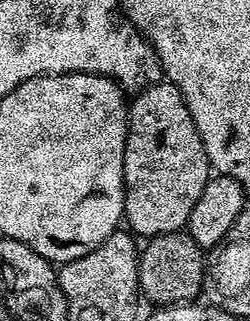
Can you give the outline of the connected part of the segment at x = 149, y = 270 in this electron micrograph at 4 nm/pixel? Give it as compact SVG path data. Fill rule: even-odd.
M184 230L152 236L149 243L140 248L137 268L137 286L153 305L188 303L202 294L205 286L206 252Z

